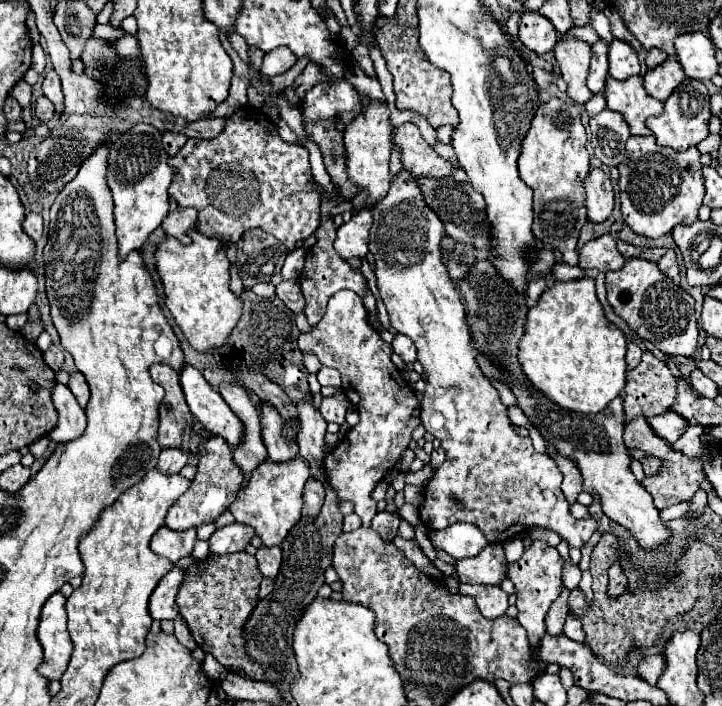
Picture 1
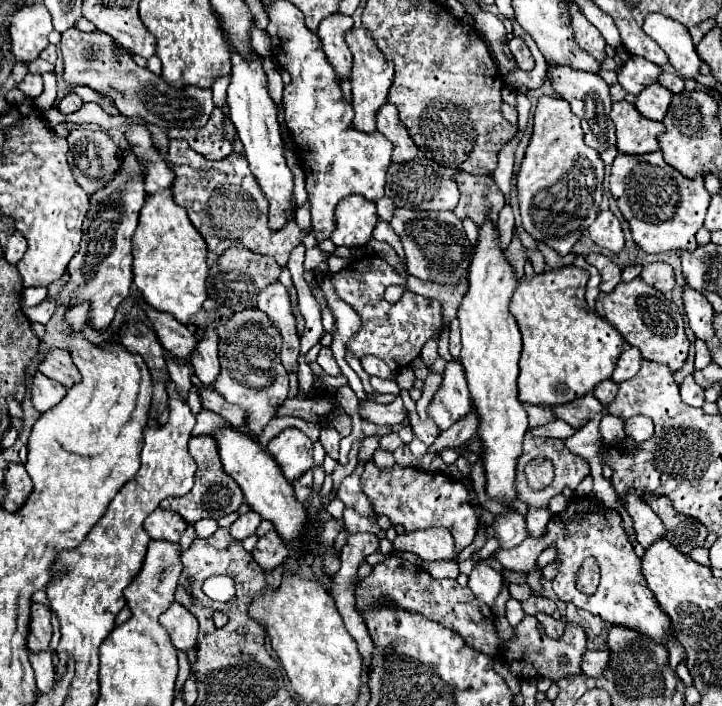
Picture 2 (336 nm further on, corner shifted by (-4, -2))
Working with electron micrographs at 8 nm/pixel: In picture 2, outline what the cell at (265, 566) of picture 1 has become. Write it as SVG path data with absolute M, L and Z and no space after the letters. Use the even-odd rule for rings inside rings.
M269 530L265 536L259 538L259 542L253 548L253 558L255 562L265 570L273 570L277 568L287 556L289 556L289 548L283 544L283 540L277 536L275 530Z

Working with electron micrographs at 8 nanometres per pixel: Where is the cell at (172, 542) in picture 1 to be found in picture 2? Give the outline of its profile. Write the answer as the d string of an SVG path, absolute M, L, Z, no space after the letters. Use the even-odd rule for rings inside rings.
M153 510L145 522L143 522L147 534L155 540L169 540L169 542L179 542L181 530L185 530L187 522L177 514L169 510Z

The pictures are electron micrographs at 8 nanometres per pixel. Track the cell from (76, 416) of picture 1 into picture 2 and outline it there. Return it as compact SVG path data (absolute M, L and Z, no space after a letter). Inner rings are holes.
M41 372L33 374L33 382L31 382L29 388L31 388L31 402L39 412L45 412L45 410L57 406L67 394L65 386L47 378Z

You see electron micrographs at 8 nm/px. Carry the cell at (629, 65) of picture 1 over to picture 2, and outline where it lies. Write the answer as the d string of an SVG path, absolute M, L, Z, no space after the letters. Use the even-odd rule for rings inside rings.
M629 56L629 60L625 62L617 78L619 78L619 84L625 88L625 92L637 96L645 86L657 82L661 72L663 72L661 66L637 56Z

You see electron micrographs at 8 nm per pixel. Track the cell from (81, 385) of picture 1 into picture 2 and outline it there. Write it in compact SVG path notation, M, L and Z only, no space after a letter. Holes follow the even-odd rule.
M53 348L45 356L45 360L39 364L39 370L45 376L49 376L49 378L57 380L59 384L63 384L65 388L71 388L81 380L79 370L71 360L71 354L67 350L61 350L61 348Z

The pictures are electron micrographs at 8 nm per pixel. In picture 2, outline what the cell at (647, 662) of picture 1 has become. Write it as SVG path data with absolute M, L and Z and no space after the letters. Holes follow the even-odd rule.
M585 650L583 658L581 658L581 670L583 674L587 676L599 676L605 666L609 662L609 652L607 650L597 650L597 652L591 652L591 650Z

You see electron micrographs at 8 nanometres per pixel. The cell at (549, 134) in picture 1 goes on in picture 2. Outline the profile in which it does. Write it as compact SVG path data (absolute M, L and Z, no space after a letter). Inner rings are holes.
M541 96L535 108L535 128L517 174L517 198L523 228L559 254L569 254L597 214L603 194L603 160L585 146L579 118L563 98Z

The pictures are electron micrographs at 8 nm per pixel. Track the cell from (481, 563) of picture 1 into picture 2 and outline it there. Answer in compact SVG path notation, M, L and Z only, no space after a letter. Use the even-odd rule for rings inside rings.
M431 526L427 530L415 530L399 534L393 540L395 550L407 550L421 560L453 560L453 536L443 526Z

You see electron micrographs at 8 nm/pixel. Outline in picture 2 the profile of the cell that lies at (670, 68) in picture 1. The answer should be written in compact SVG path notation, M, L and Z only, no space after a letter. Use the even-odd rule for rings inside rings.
M651 84L647 86L635 100L635 106L637 106L637 112L649 120L657 120L661 122L667 108L669 108L669 102L671 102L671 92L665 90L661 84Z

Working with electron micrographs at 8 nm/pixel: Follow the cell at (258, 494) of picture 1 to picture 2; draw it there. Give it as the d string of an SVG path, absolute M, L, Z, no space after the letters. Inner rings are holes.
M285 428L267 444L267 450L289 482L313 468L313 442L297 428Z

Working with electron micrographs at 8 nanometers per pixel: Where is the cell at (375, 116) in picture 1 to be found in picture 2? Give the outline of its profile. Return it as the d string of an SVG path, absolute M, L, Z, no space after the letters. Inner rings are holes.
M365 26L351 28L345 32L345 42L349 50L353 52L353 70L351 70L351 90L353 90L353 110L355 110L355 128L363 132L375 130L375 114L377 110L387 102L387 92L393 84L393 62L389 62L381 50L377 50L377 44L373 42L373 36Z

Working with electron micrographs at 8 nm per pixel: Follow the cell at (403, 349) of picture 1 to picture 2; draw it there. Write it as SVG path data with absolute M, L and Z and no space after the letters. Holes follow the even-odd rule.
M453 360L447 362L443 374L443 381L433 396L431 404L427 406L427 414L435 424L443 430L455 424L457 420L465 418L465 414L471 410L471 402L467 400L469 390L463 374L463 366Z

